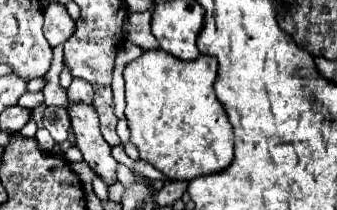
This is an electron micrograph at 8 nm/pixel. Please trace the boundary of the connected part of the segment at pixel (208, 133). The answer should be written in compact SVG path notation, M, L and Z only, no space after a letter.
M162 48L144 50L140 58L132 60L124 68L126 80L126 120L132 132L132 144L138 148L140 158L150 162L166 178L192 180L210 172L224 170L232 162L234 132L228 124L226 110L216 98L214 80L218 76L218 60L208 54L200 54L196 60L180 60Z

